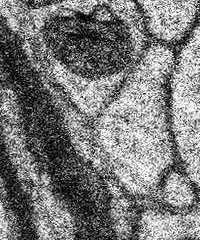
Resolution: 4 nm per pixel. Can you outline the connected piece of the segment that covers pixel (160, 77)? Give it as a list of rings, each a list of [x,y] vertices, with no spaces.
[[[149,39],[142,54],[138,54],[138,62],[130,66],[130,74],[122,78],[122,86],[118,86],[114,98],[110,98],[102,114],[94,118],[96,148],[106,158],[115,181],[133,198],[139,198],[152,188],[158,190],[162,178],[178,164],[168,113],[168,87],[175,61],[173,45]]]

